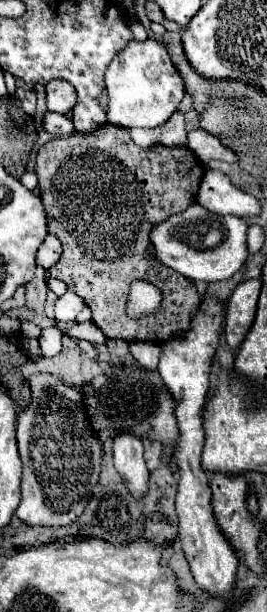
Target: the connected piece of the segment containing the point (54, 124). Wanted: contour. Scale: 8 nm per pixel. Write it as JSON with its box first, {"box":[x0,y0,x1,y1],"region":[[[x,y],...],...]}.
{"box":[43,112,73,136],"region":[[[45,112],[43,130],[51,132],[51,134],[57,134],[57,136],[69,136],[73,132],[73,122],[67,116],[63,116],[63,114]]]}

